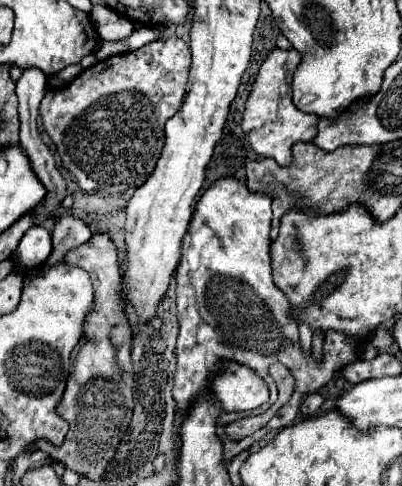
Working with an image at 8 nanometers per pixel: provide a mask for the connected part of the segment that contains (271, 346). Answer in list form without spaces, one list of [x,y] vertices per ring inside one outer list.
[[[219,179],[219,183],[209,187],[199,199],[183,239],[183,257],[175,279],[177,321],[181,329],[177,339],[173,397],[181,413],[185,413],[195,395],[205,389],[211,377],[209,367],[221,359],[239,361],[257,373],[269,373],[269,367],[279,361],[287,365],[297,379],[291,401],[285,403],[263,429],[239,441],[219,435],[225,445],[225,461],[261,443],[265,435],[291,425],[307,393],[315,393],[331,381],[343,365],[359,359],[359,347],[365,343],[365,337],[351,337],[333,329],[325,333],[321,359],[301,349],[299,323],[291,311],[289,297],[275,285],[271,271],[271,195],[251,193],[237,179]]]

